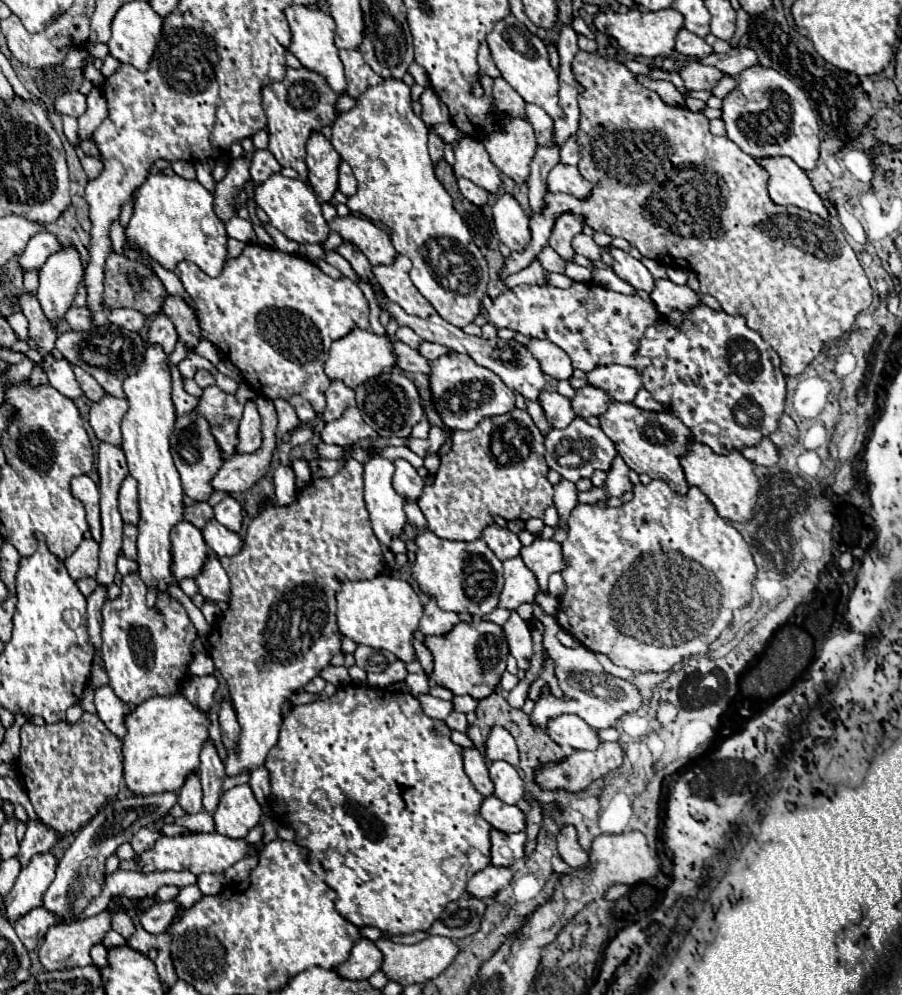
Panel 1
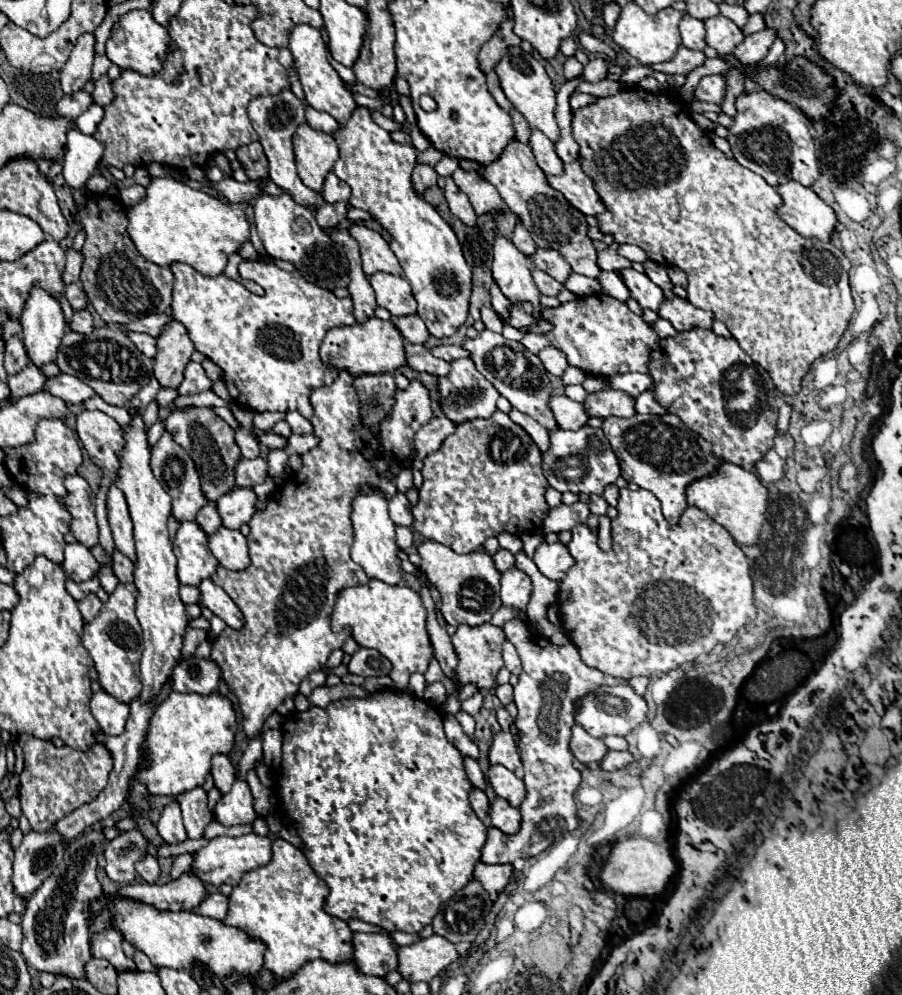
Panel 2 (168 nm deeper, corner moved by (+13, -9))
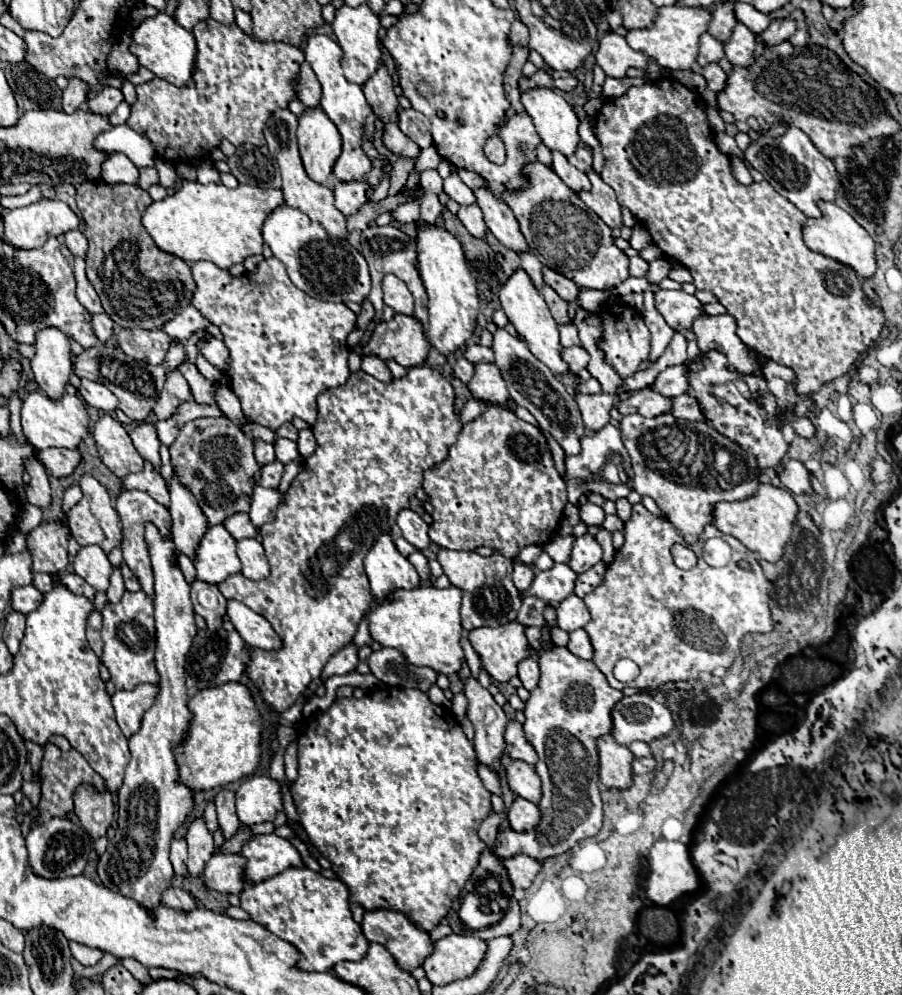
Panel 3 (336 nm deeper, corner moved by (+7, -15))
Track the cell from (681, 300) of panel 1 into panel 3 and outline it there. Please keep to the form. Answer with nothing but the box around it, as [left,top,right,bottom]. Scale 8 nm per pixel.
[692,314,762,374]

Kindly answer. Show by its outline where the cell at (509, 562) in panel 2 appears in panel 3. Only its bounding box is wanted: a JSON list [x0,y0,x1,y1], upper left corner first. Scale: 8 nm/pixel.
[512,562,536,592]

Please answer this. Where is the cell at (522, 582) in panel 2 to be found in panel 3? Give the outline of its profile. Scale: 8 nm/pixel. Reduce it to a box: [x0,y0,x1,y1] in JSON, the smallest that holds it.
[522,564,578,604]

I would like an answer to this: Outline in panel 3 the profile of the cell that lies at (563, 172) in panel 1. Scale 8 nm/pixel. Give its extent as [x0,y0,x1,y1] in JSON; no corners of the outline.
[578,172,622,230]

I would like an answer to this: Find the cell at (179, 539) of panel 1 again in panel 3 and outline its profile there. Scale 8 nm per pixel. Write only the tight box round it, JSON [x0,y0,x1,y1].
[194,524,242,584]

